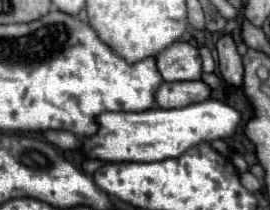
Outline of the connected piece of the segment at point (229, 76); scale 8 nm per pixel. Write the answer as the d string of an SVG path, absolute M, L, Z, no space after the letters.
M223 34L217 40L217 50L219 50L219 76L229 84L229 86L241 86L243 82L243 64L241 56L237 52L237 44L231 34Z

